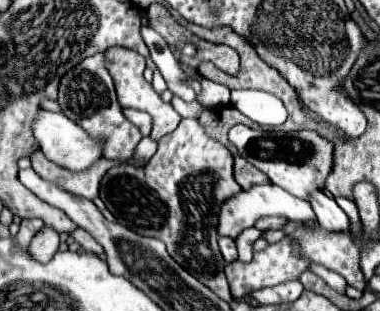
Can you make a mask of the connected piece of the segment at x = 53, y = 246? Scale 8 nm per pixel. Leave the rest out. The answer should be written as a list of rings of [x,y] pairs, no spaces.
[[[44,225],[32,239],[28,251],[32,257],[36,257],[40,263],[46,263],[52,259],[52,255],[58,251],[60,245],[60,233],[56,233],[50,225]]]

